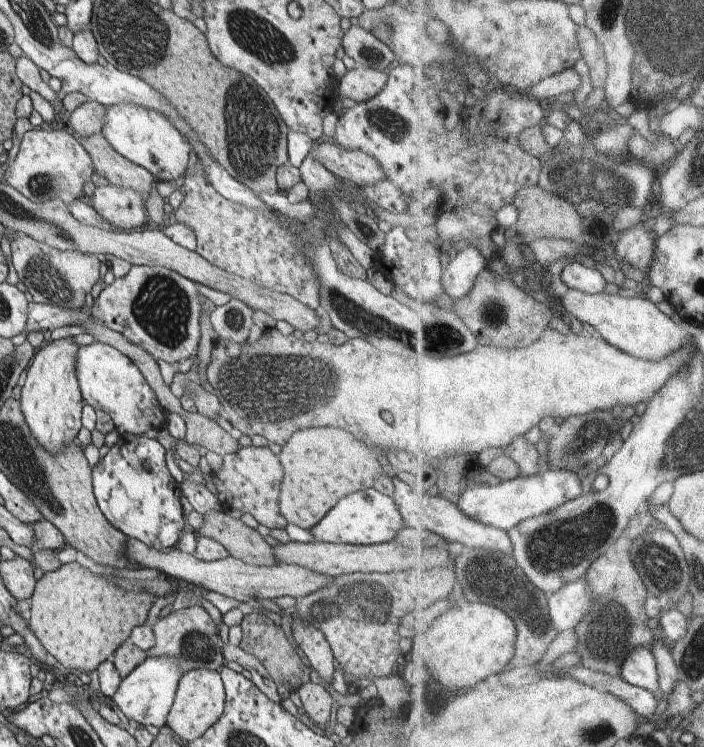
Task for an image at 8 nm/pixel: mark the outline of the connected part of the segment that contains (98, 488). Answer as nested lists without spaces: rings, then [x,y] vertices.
[[[122,433],[110,451],[103,458],[100,458],[92,469],[94,496],[106,520],[114,528],[122,531],[127,538],[141,540],[146,546],[156,548],[156,550],[175,547],[180,540],[182,531],[187,528],[180,503],[182,491],[166,467],[165,451],[164,446],[153,435],[145,437]]]

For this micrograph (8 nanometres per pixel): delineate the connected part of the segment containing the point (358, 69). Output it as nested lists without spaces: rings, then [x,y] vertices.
[[[356,65],[347,70],[346,74],[339,80],[337,90],[339,98],[352,98],[355,102],[368,102],[388,82],[388,71],[374,70],[362,65]]]

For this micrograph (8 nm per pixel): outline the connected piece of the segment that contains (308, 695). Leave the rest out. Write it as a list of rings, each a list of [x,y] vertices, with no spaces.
[[[309,681],[300,686],[298,694],[309,718],[316,725],[326,727],[330,720],[330,713],[332,718],[332,704],[334,703],[326,688]]]

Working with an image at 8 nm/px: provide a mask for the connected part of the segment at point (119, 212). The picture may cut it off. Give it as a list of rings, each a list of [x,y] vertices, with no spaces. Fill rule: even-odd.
[[[98,186],[88,203],[118,230],[133,231],[145,227],[146,208],[142,196],[124,186]]]

